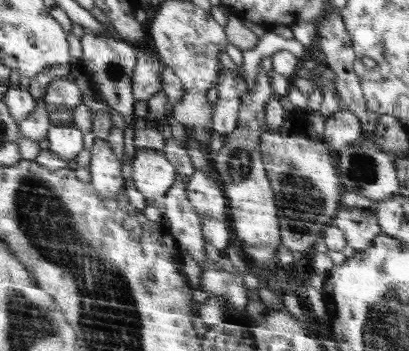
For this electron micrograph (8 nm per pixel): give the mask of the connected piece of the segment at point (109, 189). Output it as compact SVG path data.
M95 138L90 152L90 184L99 190L100 197L107 203L109 199L118 197L124 191L126 179L123 175L123 163L113 153L107 140Z

